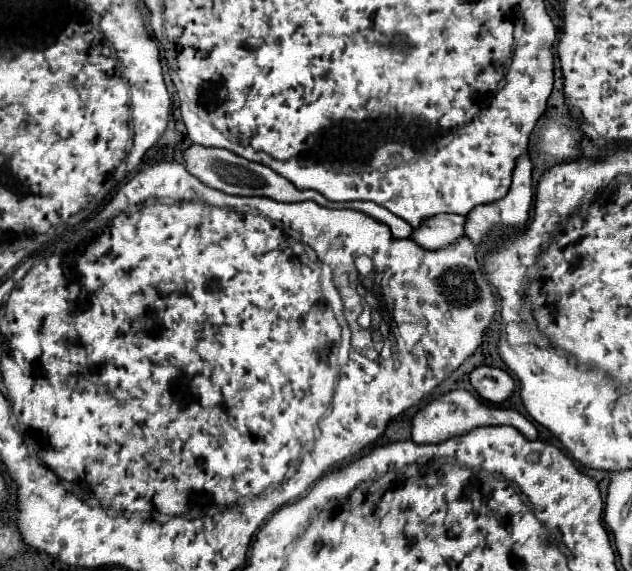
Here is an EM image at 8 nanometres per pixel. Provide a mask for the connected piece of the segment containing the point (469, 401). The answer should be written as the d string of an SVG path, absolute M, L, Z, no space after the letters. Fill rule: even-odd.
M454 390L448 392L436 400L432 400L428 406L424 406L416 416L414 416L414 424L412 424L412 440L416 444L440 444L448 438L456 438L460 434L466 434L478 426L498 426L498 424L506 424L506 426L514 426L516 430L520 430L528 440L536 440L538 438L538 430L536 426L524 418L520 412L516 410L506 410L500 406L492 406L488 402L482 402L480 398L472 396L466 390Z

